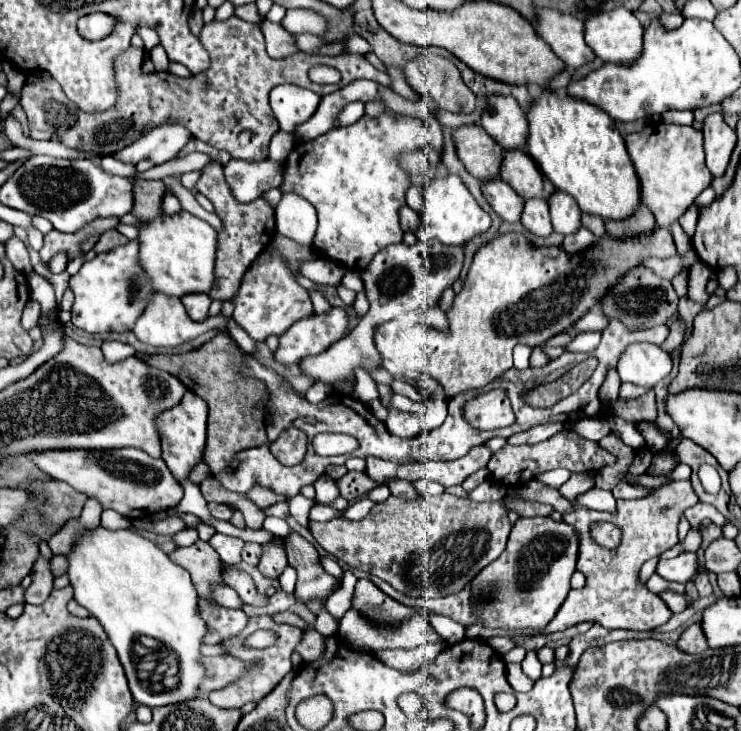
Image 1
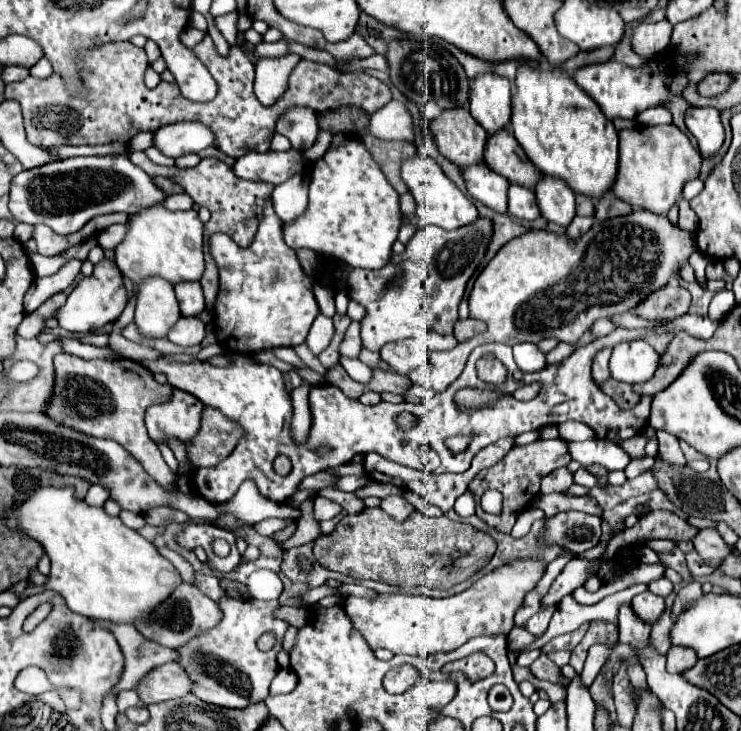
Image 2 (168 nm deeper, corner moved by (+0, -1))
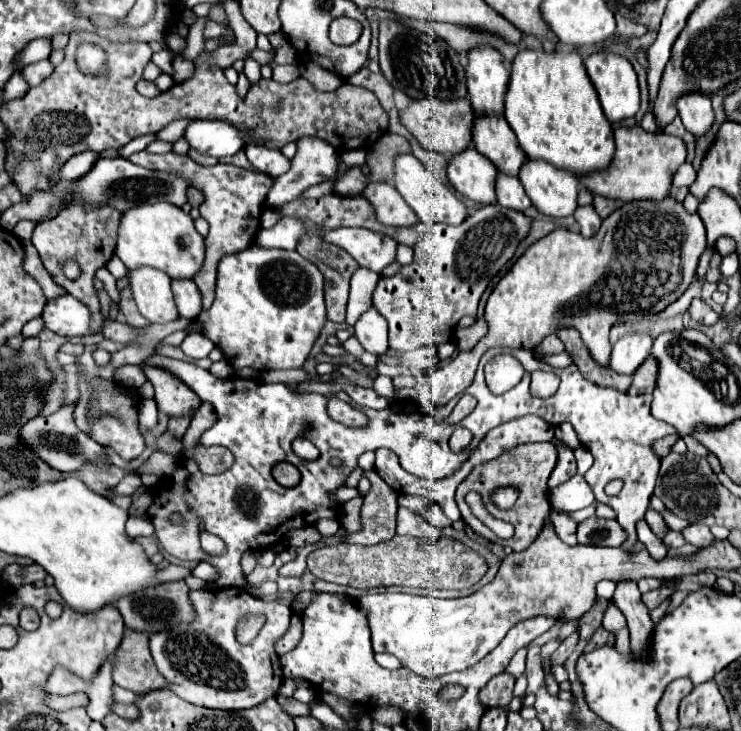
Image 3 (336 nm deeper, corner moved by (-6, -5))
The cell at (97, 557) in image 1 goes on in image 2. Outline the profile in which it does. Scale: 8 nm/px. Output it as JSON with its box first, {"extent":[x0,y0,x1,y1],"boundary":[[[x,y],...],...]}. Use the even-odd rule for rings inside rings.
{"extent":[6,488,182,626],"boundary":[[[40,488],[20,506],[14,506],[6,518],[6,526],[22,528],[28,536],[44,546],[44,552],[52,560],[50,580],[40,586],[42,590],[56,590],[64,596],[68,608],[88,618],[104,618],[114,624],[138,626],[150,618],[150,614],[182,584],[180,572],[166,560],[156,546],[140,536],[136,530],[122,524],[120,518],[110,518],[104,508],[92,508],[84,500],[74,498],[72,488]]]}

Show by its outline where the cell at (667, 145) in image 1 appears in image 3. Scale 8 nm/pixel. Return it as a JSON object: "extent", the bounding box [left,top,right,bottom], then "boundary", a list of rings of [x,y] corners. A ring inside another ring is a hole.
{"extent":[578,126,686,202],"boundary":[[[640,126],[616,128],[614,140],[616,140],[616,152],[614,152],[612,164],[608,164],[604,170],[598,170],[596,174],[588,174],[588,178],[578,178],[580,186],[590,190],[592,194],[602,194],[622,202],[666,198],[672,188],[674,172],[678,170],[680,164],[686,162],[684,142],[668,134],[658,134],[658,136],[648,134]]]}

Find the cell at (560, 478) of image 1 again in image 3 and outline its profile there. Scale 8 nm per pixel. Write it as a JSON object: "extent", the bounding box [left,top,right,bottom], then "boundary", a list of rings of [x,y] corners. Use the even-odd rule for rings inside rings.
{"extent":[573,446,594,475],"boundary":[[[584,446],[576,448],[573,453],[577,462],[577,473],[584,475],[592,466],[594,458]]]}

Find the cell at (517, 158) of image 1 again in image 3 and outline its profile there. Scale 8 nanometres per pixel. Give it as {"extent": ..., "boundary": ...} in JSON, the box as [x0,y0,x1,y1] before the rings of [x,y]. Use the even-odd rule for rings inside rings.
{"extent":[472,116,526,176],"boundary":[[[476,116],[472,126],[472,144],[484,154],[498,170],[516,176],[526,162],[524,150],[516,142],[516,134],[504,116]]]}

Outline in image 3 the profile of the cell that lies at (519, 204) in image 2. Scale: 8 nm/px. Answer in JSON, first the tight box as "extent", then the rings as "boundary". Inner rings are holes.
{"extent":[496,172,532,212],"boundary":[[[498,172],[498,178],[496,178],[496,202],[504,208],[512,208],[518,212],[524,212],[532,204],[524,192],[520,180],[516,176],[508,176],[504,172]]]}

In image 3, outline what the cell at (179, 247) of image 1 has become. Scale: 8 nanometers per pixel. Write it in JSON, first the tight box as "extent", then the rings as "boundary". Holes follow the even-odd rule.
{"extent":[116,202,204,278],"boundary":[[[170,202],[140,204],[126,210],[120,218],[116,256],[128,270],[150,266],[166,272],[170,278],[192,278],[204,262],[204,238],[196,232],[194,220],[182,208]]]}

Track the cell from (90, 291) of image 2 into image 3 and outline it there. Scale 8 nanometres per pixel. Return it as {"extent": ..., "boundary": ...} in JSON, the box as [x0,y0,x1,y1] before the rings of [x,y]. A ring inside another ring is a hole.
{"extent":[40,294,90,336],"boundary":[[[70,294],[48,300],[40,316],[44,328],[60,336],[84,336],[90,332],[90,310]]]}

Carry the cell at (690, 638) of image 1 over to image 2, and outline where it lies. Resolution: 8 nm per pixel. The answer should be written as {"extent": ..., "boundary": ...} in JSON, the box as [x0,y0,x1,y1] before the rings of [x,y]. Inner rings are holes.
{"extent":[666,646,698,674],"boundary":[[[670,646],[666,654],[666,670],[672,674],[682,674],[698,662],[698,656],[688,646]]]}

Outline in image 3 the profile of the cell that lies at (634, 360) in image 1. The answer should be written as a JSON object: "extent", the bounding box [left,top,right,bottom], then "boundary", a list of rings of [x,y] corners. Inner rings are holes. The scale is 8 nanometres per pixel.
{"extent":[610,332,652,374],"boundary":[[[630,332],[622,336],[610,354],[610,368],[618,374],[634,374],[634,370],[648,358],[652,348],[650,334],[644,332]]]}

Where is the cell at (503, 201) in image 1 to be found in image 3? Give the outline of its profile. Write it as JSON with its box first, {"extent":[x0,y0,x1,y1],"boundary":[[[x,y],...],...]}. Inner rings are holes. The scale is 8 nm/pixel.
{"extent":[446,146,496,204],"boundary":[[[474,146],[456,156],[450,156],[446,168],[448,180],[454,186],[454,190],[480,204],[496,202],[496,172],[496,166],[488,158],[480,156]]]}

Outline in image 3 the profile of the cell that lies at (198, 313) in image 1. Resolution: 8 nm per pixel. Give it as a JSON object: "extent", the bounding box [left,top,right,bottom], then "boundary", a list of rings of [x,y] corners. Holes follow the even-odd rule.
{"extent":[172,280,202,318],"boundary":[[[172,280],[172,292],[180,318],[196,318],[200,314],[202,298],[198,286],[192,280]]]}

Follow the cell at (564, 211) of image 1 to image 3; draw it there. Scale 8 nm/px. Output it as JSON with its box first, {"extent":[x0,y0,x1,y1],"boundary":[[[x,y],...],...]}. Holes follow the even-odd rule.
{"extent":[518,160,578,218],"boundary":[[[528,160],[518,172],[518,180],[522,182],[532,204],[542,214],[552,218],[574,214],[578,206],[578,180],[574,174],[568,174],[556,166],[548,166],[548,162]]]}

